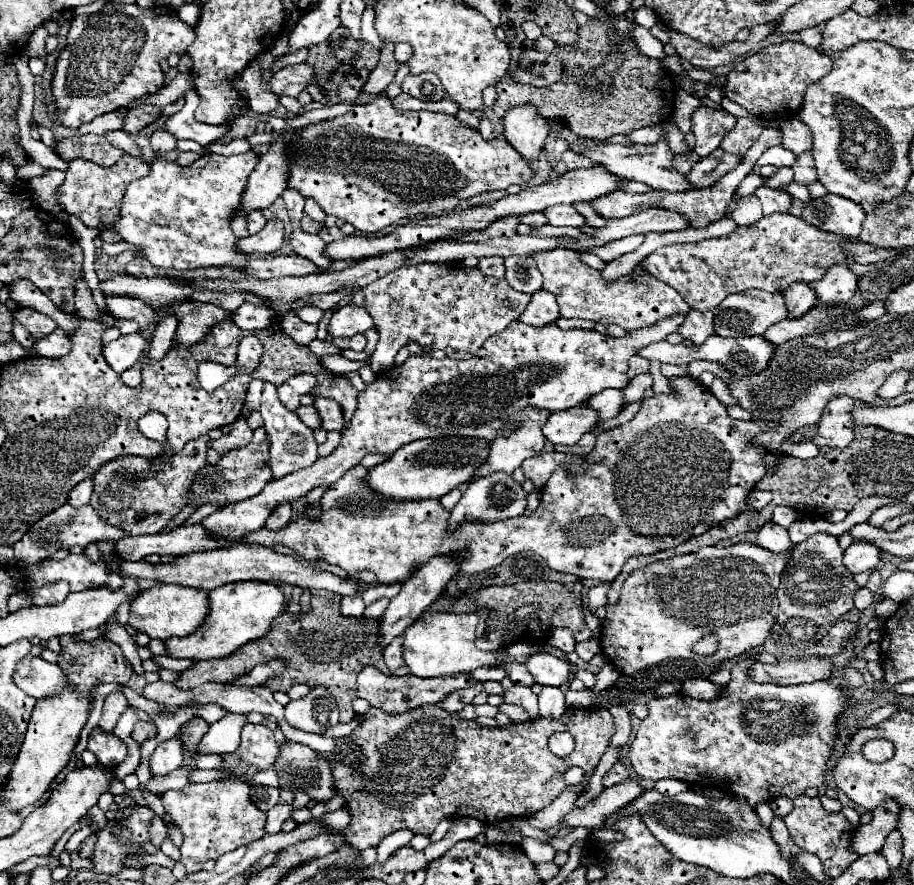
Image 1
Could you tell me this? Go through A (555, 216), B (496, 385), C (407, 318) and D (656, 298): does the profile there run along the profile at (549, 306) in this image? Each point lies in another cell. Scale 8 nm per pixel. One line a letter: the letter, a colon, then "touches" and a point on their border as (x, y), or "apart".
A: apart
B: touches (534, 324)
C: touches (524, 308)
D: touches (555, 299)

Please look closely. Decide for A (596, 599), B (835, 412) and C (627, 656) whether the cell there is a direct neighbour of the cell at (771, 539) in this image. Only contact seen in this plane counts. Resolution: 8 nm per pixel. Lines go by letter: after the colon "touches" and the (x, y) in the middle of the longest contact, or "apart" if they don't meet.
A: apart
B: apart
C: touches (771, 551)

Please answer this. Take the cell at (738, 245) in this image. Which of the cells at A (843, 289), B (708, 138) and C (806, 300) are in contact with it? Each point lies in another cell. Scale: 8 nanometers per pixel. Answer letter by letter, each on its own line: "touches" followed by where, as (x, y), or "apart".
A: touches (827, 272)
B: apart
C: touches (795, 283)

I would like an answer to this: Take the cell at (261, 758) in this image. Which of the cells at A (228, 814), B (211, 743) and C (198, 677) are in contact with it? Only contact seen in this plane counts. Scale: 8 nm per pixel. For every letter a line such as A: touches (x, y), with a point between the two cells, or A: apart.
A: touches (236, 777)
B: touches (239, 740)
C: apart

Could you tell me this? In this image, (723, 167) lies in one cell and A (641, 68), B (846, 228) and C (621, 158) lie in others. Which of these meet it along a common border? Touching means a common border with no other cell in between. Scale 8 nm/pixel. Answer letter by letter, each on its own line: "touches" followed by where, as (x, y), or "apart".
A: apart
B: apart
C: touches (688, 182)

